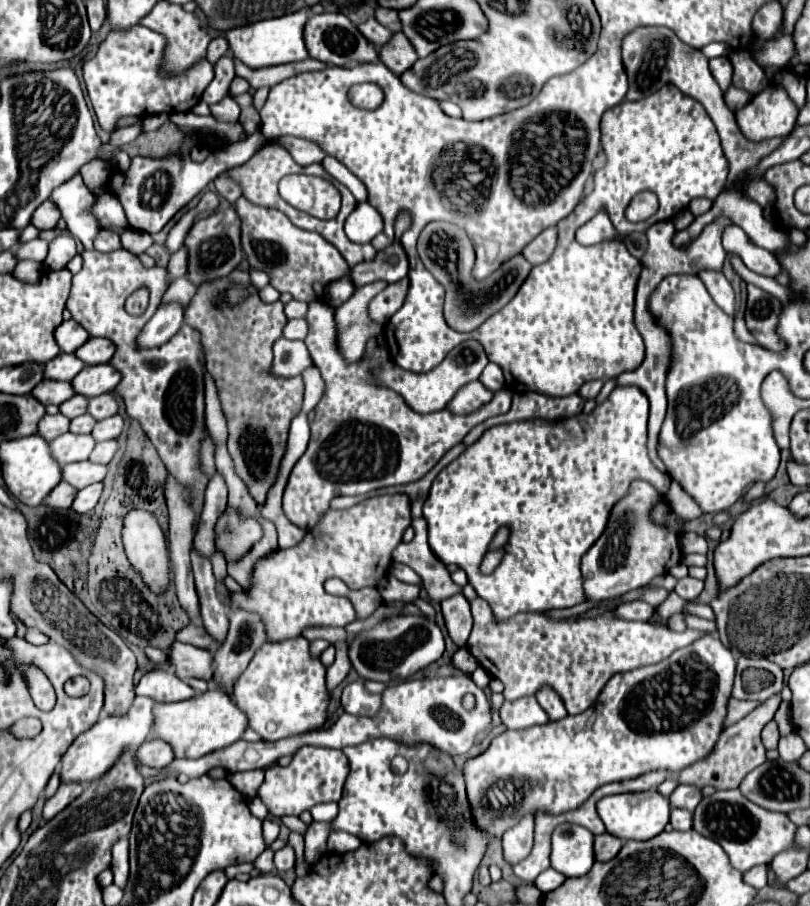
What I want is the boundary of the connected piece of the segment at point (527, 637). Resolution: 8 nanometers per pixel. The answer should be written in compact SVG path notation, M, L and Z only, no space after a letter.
M476 598L472 604L474 628L466 648L480 662L480 666L504 682L506 700L536 694L544 684L550 684L562 698L568 714L580 714L588 710L598 698L598 690L606 686L616 672L628 672L640 666L656 664L668 658L676 648L692 644L704 632L686 628L684 632L672 632L660 624L628 622L606 612L594 620L554 620L542 612L516 614L508 620L494 618L490 604Z

